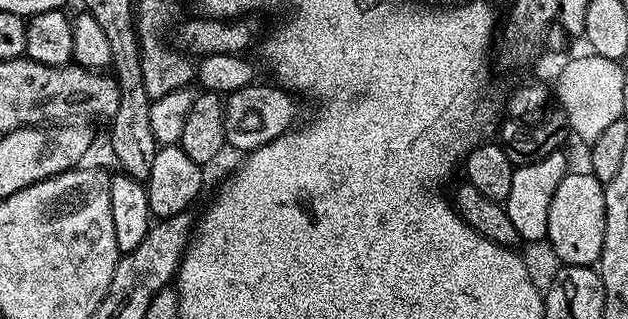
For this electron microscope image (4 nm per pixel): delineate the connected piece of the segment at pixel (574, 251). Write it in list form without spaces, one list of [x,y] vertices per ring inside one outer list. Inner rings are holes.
[[[570,172],[563,180],[559,180],[559,188],[555,188],[555,196],[551,196],[551,212],[547,212],[547,242],[553,245],[557,253],[558,263],[566,266],[593,266],[600,263],[603,252],[603,196],[605,187],[603,183],[591,172],[576,174]]]

